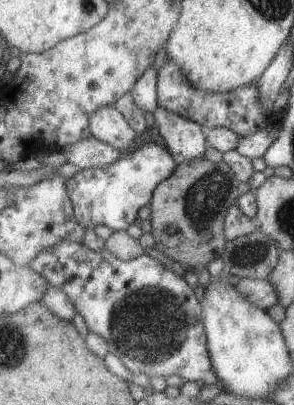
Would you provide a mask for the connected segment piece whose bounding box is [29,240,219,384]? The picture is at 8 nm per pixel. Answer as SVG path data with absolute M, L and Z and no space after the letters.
M63 240L60 241L53 249L41 252L37 257L34 257L34 260L31 260L29 266L32 267L39 275L42 275L52 286L59 286L70 297L70 300L75 306L77 312L83 316L90 332L102 336L102 338L107 342L108 352L120 358L125 367L133 374L147 374L151 379L155 376L166 379L168 376L174 376L174 374L176 374L176 376L180 376L180 378L184 378L186 381L219 384L218 377L212 368L212 363L208 355L209 346L203 323L203 308L201 303L198 301L198 298L196 298L194 289L186 283L184 277L176 275L160 261L151 258L148 254L137 256L129 261L123 261L117 256L114 256L106 248L99 251L93 251L90 250L83 242L75 243L70 242L69 240Z

